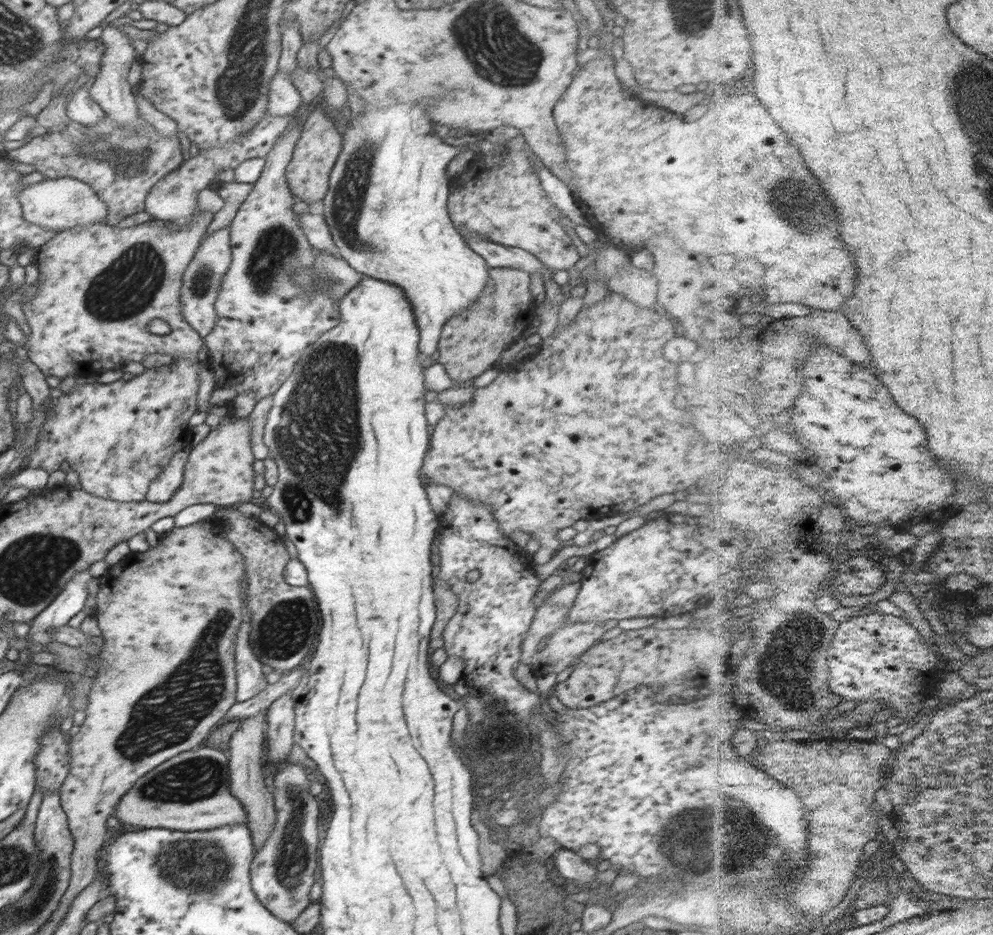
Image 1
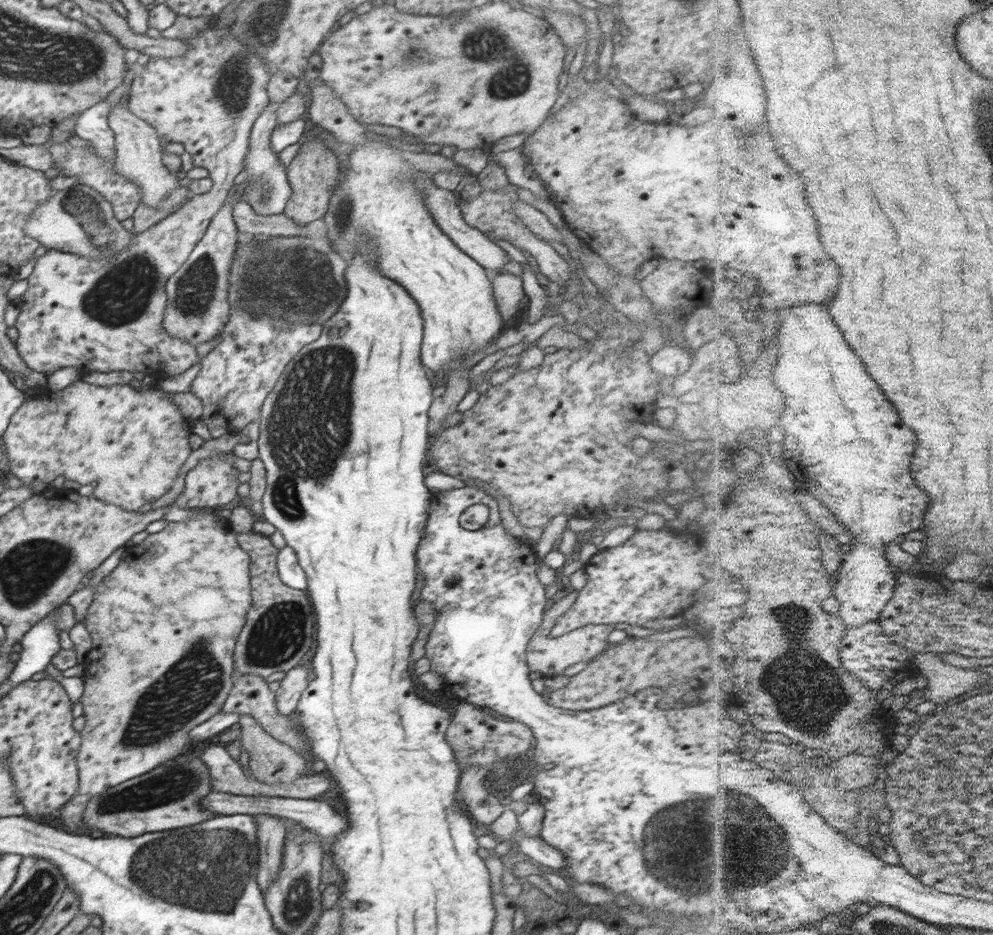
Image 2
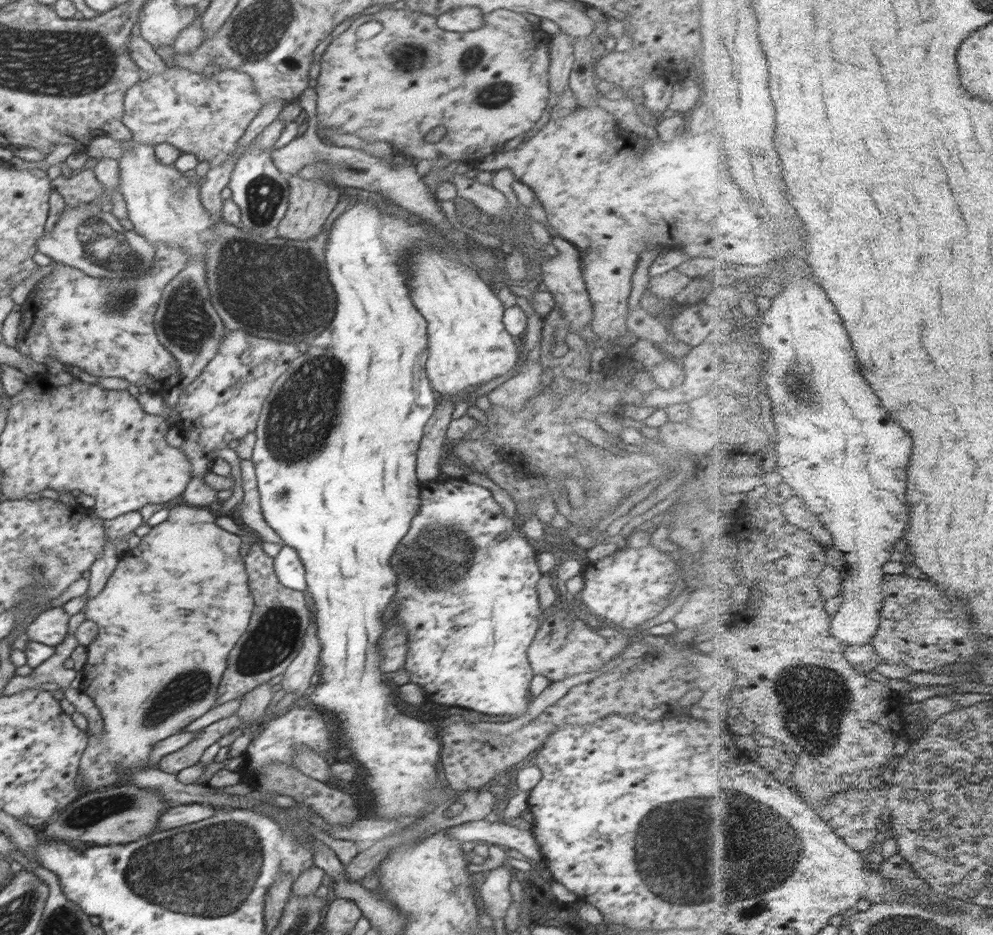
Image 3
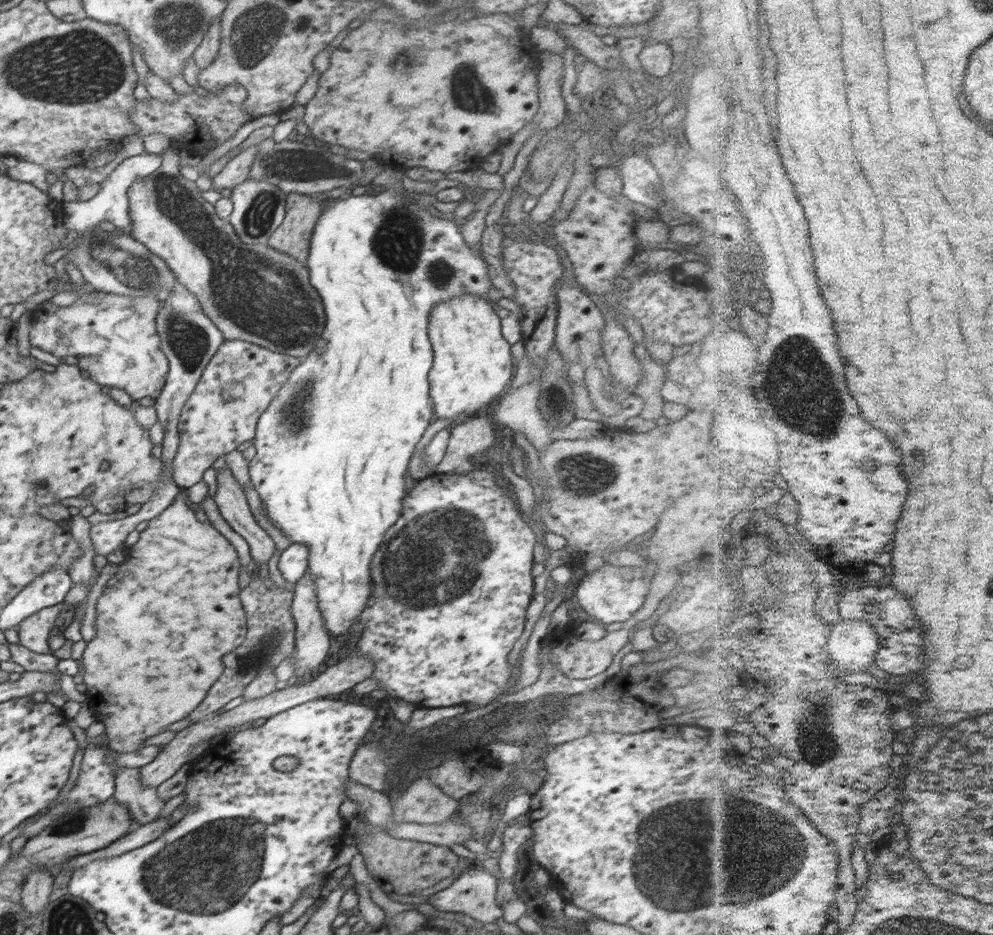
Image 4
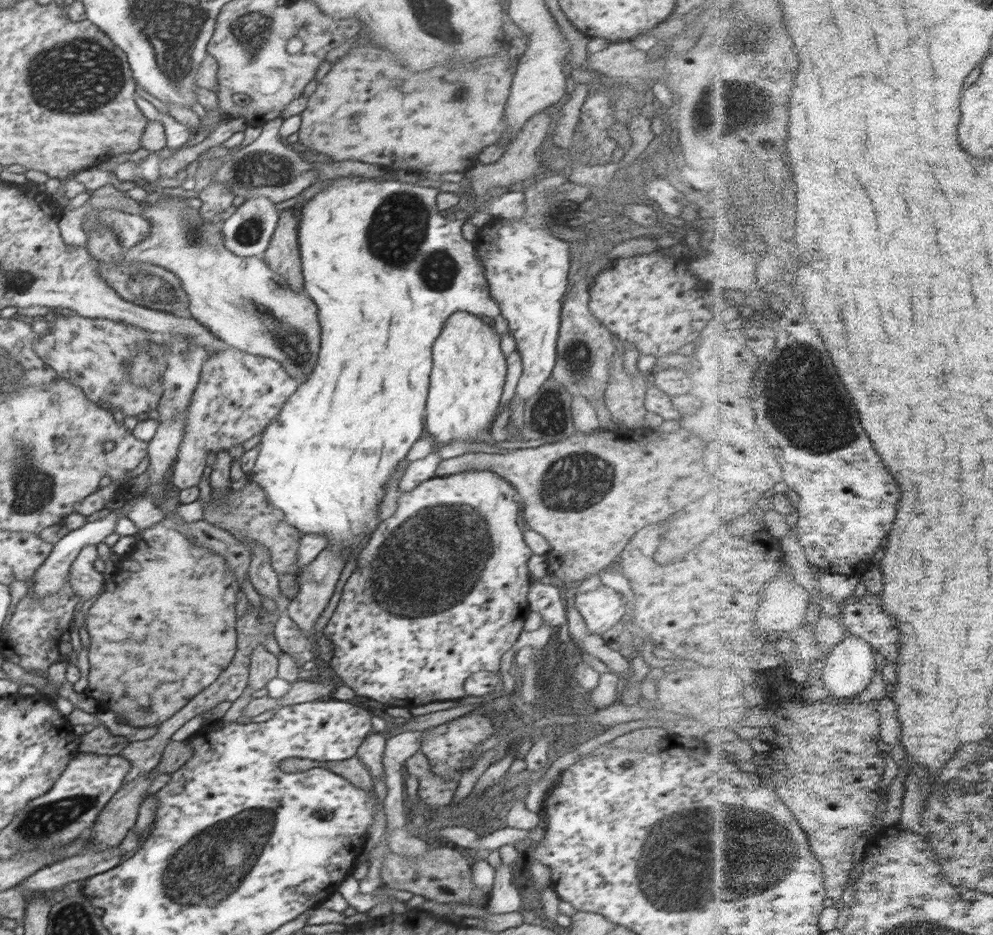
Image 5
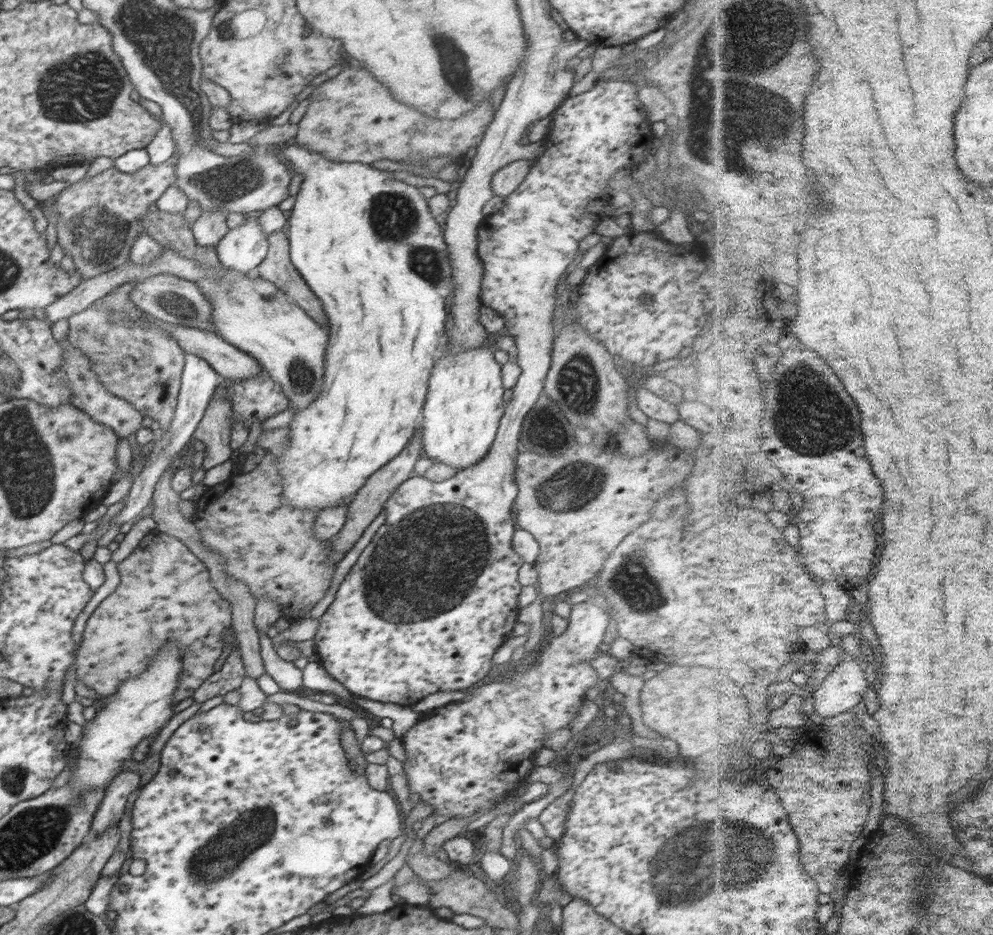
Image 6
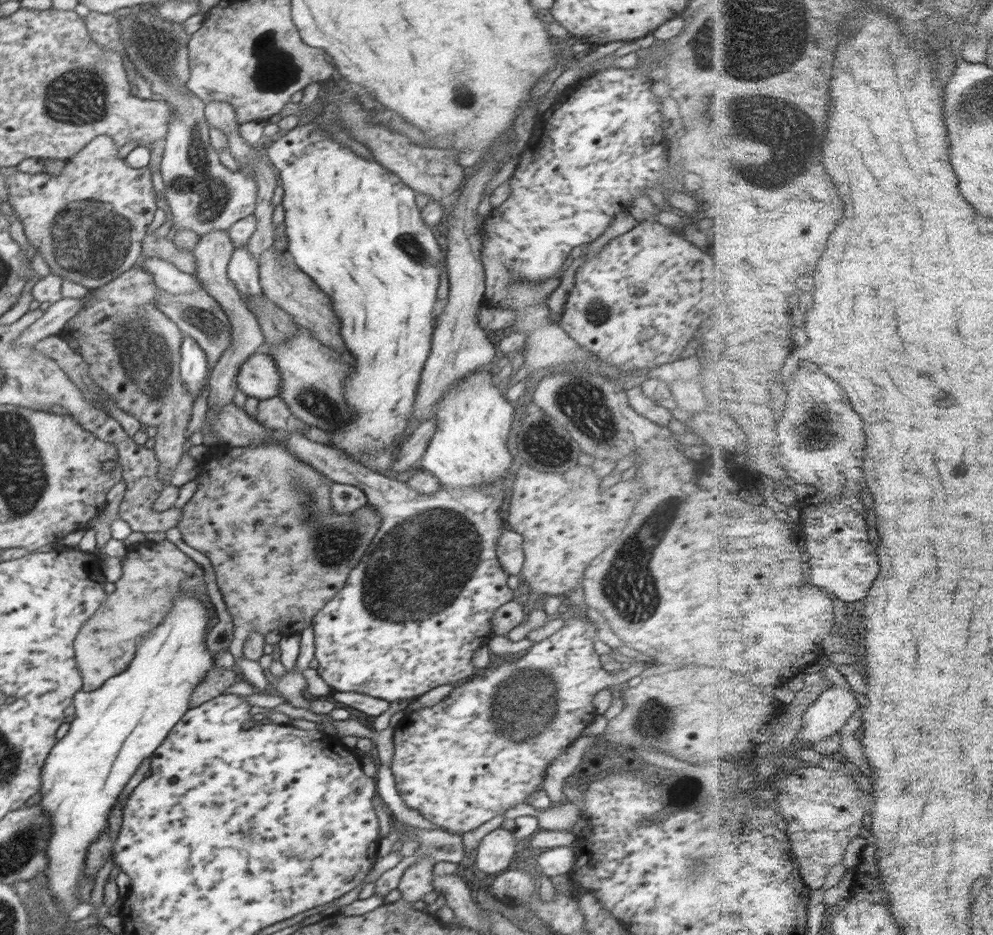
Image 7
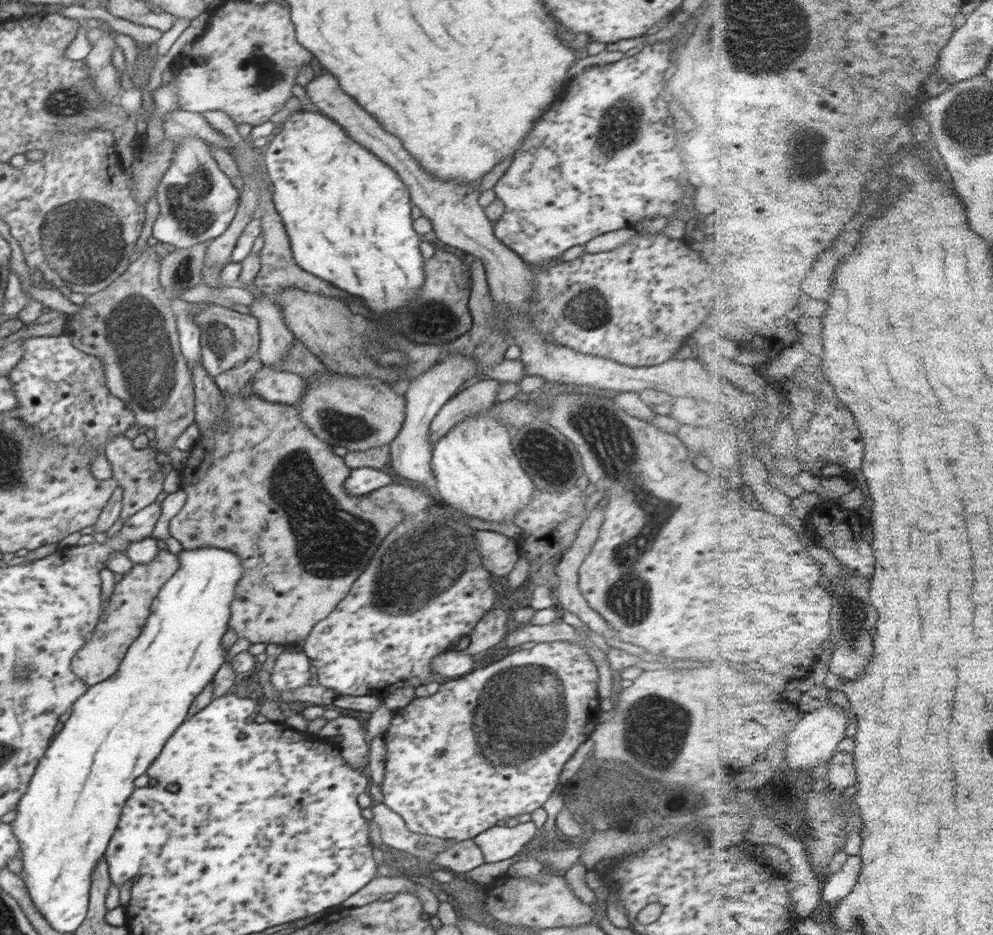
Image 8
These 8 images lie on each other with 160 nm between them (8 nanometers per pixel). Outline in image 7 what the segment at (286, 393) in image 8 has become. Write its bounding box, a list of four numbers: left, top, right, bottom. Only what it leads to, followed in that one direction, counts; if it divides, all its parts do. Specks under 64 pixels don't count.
[237,351,281,400]

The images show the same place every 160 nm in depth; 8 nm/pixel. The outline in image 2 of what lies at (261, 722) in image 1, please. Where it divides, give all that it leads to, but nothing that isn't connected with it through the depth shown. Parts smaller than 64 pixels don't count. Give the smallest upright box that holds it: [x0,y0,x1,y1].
[254,814,286,894]

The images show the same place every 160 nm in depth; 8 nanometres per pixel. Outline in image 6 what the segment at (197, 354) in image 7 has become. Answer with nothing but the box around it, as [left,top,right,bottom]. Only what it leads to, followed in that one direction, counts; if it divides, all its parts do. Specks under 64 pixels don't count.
[64,353,223,551]

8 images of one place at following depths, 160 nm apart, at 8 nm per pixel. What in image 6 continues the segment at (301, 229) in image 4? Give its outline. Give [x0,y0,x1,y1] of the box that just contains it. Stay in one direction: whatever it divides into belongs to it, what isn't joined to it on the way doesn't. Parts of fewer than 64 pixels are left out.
[254,230,329,330]

